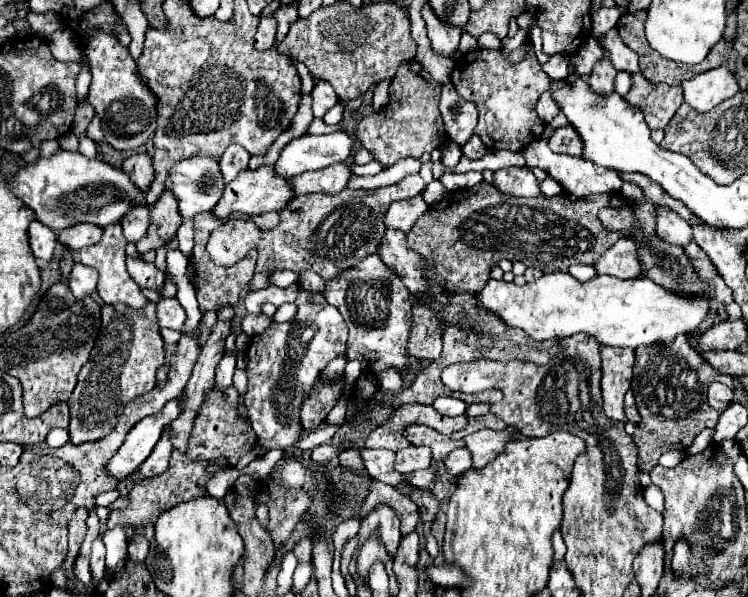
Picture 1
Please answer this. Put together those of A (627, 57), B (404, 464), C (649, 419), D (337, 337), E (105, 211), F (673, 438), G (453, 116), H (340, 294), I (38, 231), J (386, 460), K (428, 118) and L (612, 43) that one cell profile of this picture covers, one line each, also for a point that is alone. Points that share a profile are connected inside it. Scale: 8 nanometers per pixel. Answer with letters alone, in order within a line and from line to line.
A L
B
C F
D
E
G
H
I
J
K

